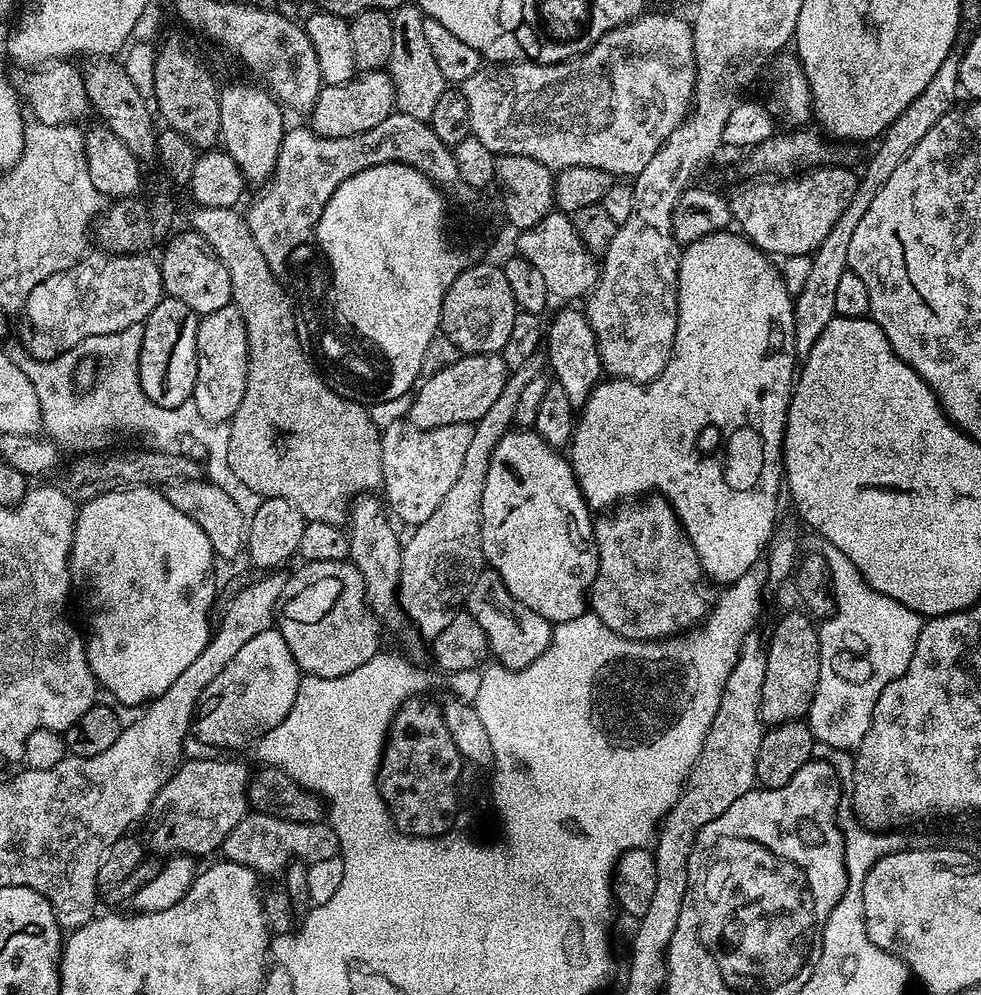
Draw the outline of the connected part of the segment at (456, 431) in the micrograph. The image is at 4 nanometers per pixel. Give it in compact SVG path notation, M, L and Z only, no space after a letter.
M400 420L394 421L389 428L385 427L380 437L384 479L382 493L391 515L407 526L415 526L426 522L426 518L438 510L442 498L446 498L450 486L454 486L458 473L462 471L462 461L466 458L470 438L474 438L474 430L471 424L440 424L436 428L416 428Z

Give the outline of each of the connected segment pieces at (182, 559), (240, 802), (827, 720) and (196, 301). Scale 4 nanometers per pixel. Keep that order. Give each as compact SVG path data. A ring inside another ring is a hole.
M155 487L124 488L120 492L102 494L93 500L83 501L79 505L76 524L72 527L72 549L68 555L68 567L75 579L77 576L78 579L88 583L88 588L92 591L92 604L94 607L100 608L92 616L92 633L87 633L86 636L88 665L97 685L103 691L114 694L117 704L144 706L158 699L163 692L170 690L170 682L174 682L174 678L178 678L178 674L182 674L182 670L186 670L186 666L190 666L190 662L194 662L194 658L198 658L198 654L202 654L202 650L210 639L208 611L211 610L212 603L216 600L216 591L218 591L212 560L214 561L214 553L210 546L210 538L206 538L206 534L202 534L202 526L198 526L198 522L186 518L186 514L182 514L182 510L178 510L178 506L170 506L163 491L157 490Z
M185 759L173 771L172 777L158 790L148 811L146 844L156 854L191 854L193 857L208 856L212 851L223 849L224 840L234 826L250 812L248 785L250 771L236 760L188 760Z
M821 543L818 550L829 563L840 563L834 572L836 613L827 617L818 628L820 673L807 719L813 733L836 732L832 740L838 747L856 750L872 725L878 694L910 666L914 646L918 646L918 634L924 629L926 620L886 594L852 586L846 572L852 572L856 567L838 546Z
M191 230L174 236L167 241L169 244L165 246L164 253L158 256L165 293L173 300L186 302L186 306L190 306L190 310L196 313L197 317L209 316L214 314L214 310L229 307L232 304L230 274L218 254L214 254L210 242L206 242L202 234Z

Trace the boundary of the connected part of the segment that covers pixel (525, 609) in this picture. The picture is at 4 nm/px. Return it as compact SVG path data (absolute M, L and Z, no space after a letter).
M486 570L478 574L466 601L466 611L472 615L474 622L478 622L478 626L482 626L489 653L494 657L495 663L504 668L530 666L530 662L540 657L552 643L554 625L542 618L542 614L534 614L530 606L522 606L522 602L518 602L518 598L506 590L502 578L494 571Z

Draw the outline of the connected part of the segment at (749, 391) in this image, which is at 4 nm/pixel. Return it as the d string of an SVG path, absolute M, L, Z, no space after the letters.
M739 231L715 232L698 242L687 245L680 253L678 270L678 330L670 362L666 370L651 384L636 384L632 380L615 378L601 379L590 398L579 409L576 433L570 445L570 463L578 486L589 509L611 510L621 503L622 498L640 498L656 493L672 503L676 517L684 525L684 533L698 554L705 577L717 580L720 586L733 584L761 563L766 549L774 539L776 528L776 503L782 496L784 475L784 423L788 421L788 407L792 401L792 389L798 375L798 357L794 338L794 297L786 290L777 261L767 252L748 241Z

